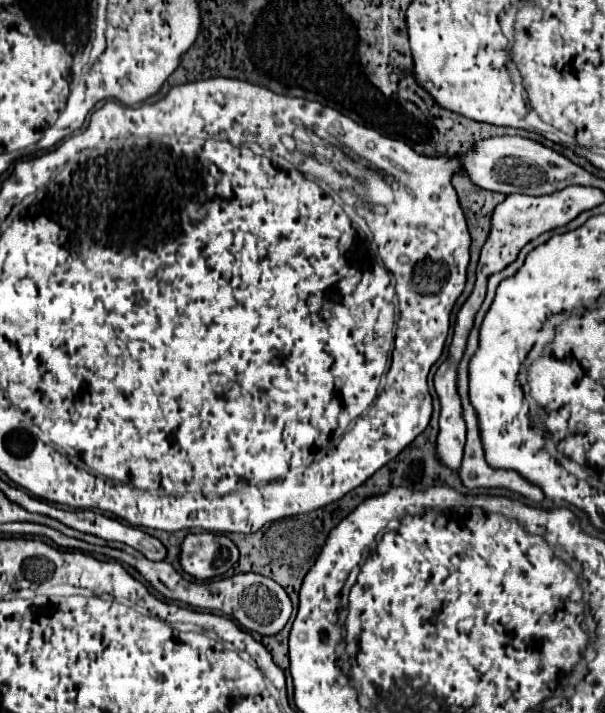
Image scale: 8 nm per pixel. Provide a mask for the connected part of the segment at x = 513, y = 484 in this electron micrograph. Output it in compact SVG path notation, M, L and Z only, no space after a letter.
M488 296L484 300L484 304L480 306L476 318L474 318L474 326L468 334L468 342L466 342L466 352L464 352L464 360L460 360L458 364L458 394L460 394L460 400L462 400L462 418L466 422L466 446L464 446L464 460L462 460L462 466L460 466L460 480L466 488L474 490L474 488L504 488L504 490L510 490L510 492L516 492L516 494L522 494L524 498L532 500L534 504L540 504L544 500L544 494L540 492L540 488L536 488L534 484L528 484L526 480L520 480L520 476L516 476L516 472L492 472L492 468L488 468L488 464L484 464L484 450L480 448L480 436L478 436L478 428L476 428L476 412L472 412L472 404L468 400L468 362L476 350L476 340L478 340L478 324L484 316L484 312L488 310L490 302L488 302Z

